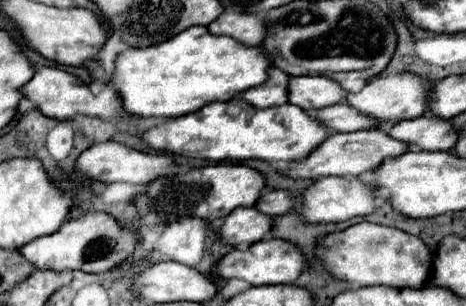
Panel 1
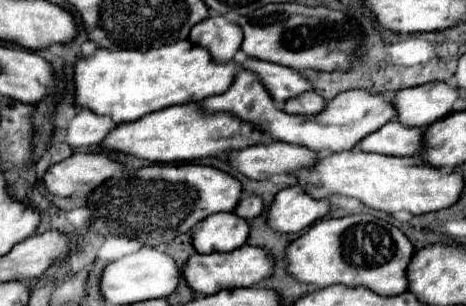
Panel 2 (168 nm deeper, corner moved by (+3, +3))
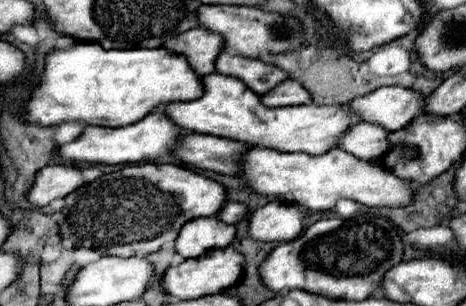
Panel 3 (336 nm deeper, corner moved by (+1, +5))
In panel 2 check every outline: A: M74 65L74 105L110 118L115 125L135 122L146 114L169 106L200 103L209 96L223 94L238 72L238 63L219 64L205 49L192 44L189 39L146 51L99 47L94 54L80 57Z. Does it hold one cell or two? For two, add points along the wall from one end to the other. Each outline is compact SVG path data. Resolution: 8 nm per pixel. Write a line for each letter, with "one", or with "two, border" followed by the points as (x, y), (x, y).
A: one

